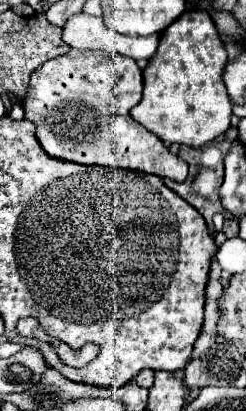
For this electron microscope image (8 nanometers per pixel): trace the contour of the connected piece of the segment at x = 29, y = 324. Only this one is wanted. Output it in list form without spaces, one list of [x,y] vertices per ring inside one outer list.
[[[23,318],[19,324],[17,324],[17,332],[25,338],[37,338],[41,340],[41,326],[39,322],[35,322],[35,318]]]

